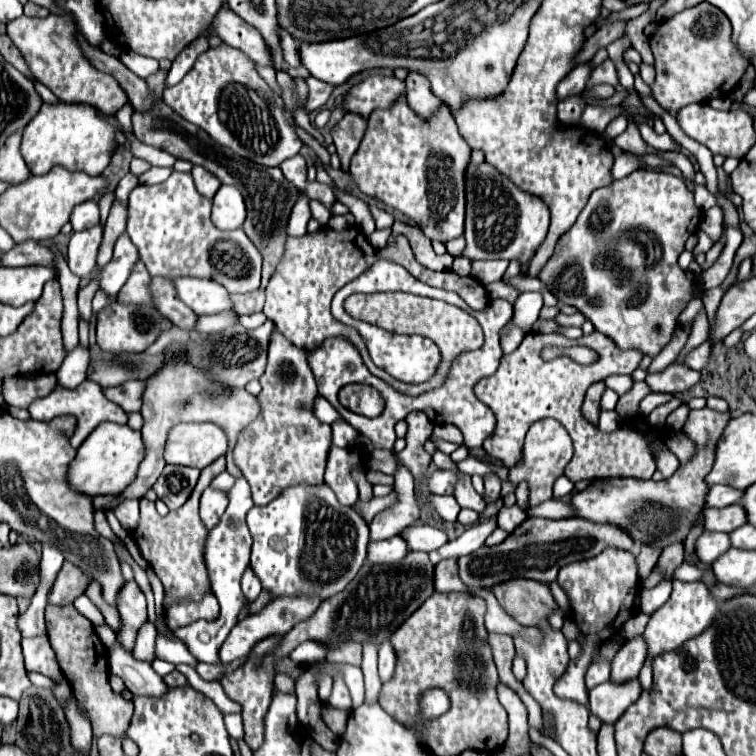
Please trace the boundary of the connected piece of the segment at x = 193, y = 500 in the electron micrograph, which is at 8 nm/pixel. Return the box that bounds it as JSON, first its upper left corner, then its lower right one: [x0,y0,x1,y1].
[133,458,225,600]

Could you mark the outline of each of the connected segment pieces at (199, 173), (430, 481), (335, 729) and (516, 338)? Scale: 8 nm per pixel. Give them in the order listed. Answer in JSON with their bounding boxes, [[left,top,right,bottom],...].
[[191,166,221,198],[427,470,455,494],[321,704,349,736],[501,328,525,354]]

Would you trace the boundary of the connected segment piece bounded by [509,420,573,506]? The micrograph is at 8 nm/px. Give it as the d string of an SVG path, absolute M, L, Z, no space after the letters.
M539 420L533 424L527 432L525 446L523 446L523 458L517 466L509 470L509 482L513 486L519 486L521 482L527 482L529 486L529 506L537 506L545 500L553 498L553 482L563 474L563 468L573 456L573 444L569 440L569 434L557 420Z

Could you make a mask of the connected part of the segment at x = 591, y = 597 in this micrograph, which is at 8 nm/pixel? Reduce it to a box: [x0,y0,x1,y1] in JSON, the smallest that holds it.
[555,548,639,704]

